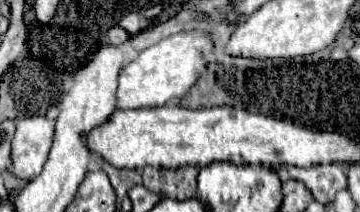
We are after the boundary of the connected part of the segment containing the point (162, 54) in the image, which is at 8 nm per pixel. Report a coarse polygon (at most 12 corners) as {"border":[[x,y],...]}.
{"border":[[176,33],[122,67],[120,109],[162,107],[202,73],[210,39]]}

